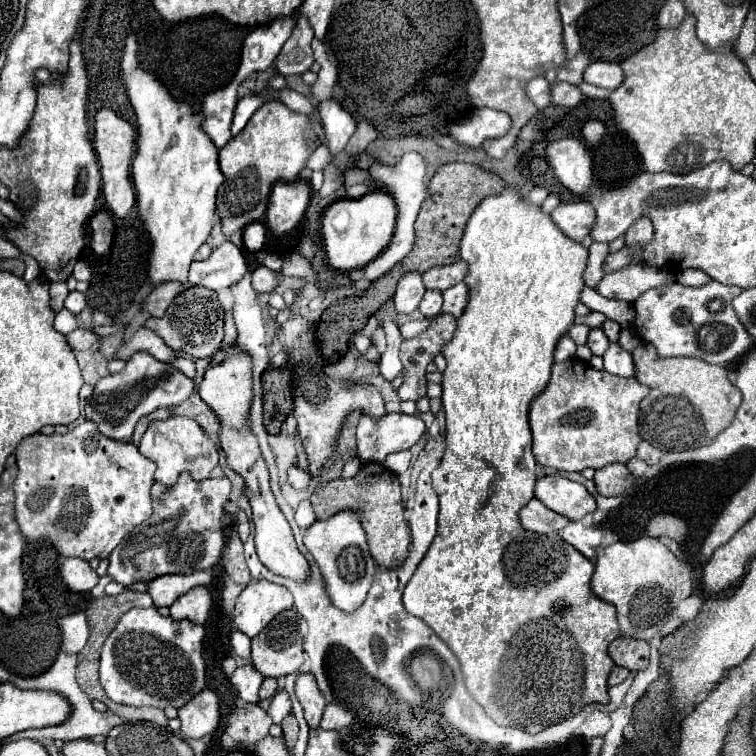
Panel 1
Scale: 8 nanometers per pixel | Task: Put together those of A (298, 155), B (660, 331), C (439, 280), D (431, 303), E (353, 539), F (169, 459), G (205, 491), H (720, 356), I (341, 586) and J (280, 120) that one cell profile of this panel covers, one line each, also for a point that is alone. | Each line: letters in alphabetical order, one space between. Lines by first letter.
A J
B H
C
D
E I
F
G

